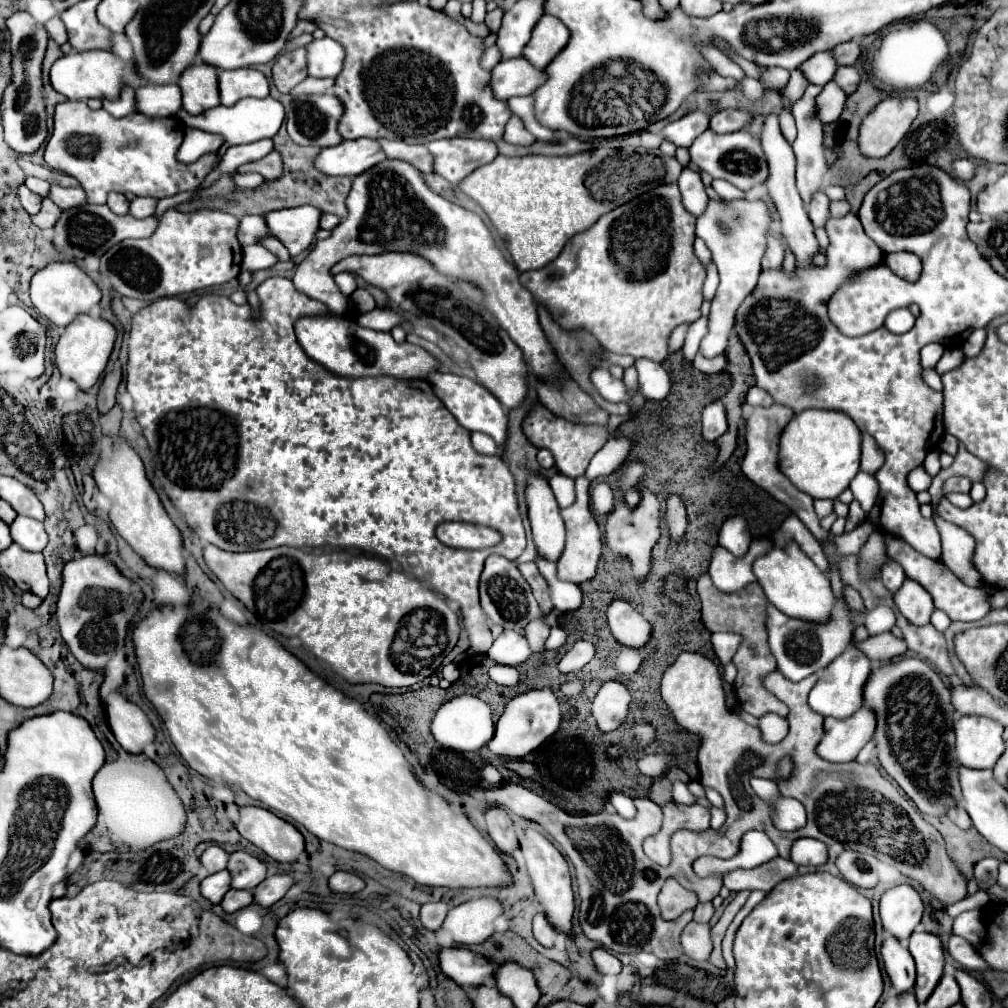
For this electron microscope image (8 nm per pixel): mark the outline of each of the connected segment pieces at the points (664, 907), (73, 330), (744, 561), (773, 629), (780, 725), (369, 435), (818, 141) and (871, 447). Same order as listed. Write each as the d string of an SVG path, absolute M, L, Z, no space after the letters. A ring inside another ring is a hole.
M680 887L680 897L670 897L670 889L660 891L658 895L658 907L662 917L666 919L676 919L680 913L686 909L694 909L698 903L696 897L682 897L682 887Z
M82 313L64 329L64 333L58 339L54 349L56 365L60 373L74 379L80 385L80 389L90 389L104 373L108 357L114 349L114 341L116 341L116 327L110 321Z
M754 539L750 545L750 553L746 553L746 557L742 557L742 559L732 557L732 553L728 553L724 547L718 547L712 555L712 563L708 569L712 583L720 591L732 593L732 591L738 591L744 585L756 581L756 577L752 573L752 561L756 557L764 555L770 547L772 547L770 541Z
M835 598L832 613L828 621L812 623L788 617L780 613L774 605L768 605L766 609L766 627L768 627L768 645L770 651L778 663L778 671L786 675L792 681L800 681L820 669L824 669L830 661L834 661L850 643L852 631L862 623L864 613L852 611L844 599Z
M766 713L766 715L762 715L758 719L758 729L762 733L762 741L766 741L766 743L778 743L786 735L788 723L780 715Z
M272 277L272 279L266 279L266 281L264 281L264 283L262 283L262 285L260 285L260 287L258 287L258 289L256 289L256 293L258 293L258 297L260 297L260 301L262 301L262 309L260 309L260 313L262 313L262 317L260 317L260 319L258 319L258 321L252 321L252 309L250 309L250 305L236 305L236 303L232 303L232 301L230 301L230 299L228 299L228 297L222 297L222 295L206 295L206 297L202 297L202 299L200 299L200 301L198 301L198 303L196 303L196 305L194 305L194 307L188 307L188 305L186 305L186 303L184 303L184 301L180 301L180 299L176 299L176 297L166 297L166 299L160 299L160 301L154 301L154 303L152 303L152 305L148 305L148 307L144 307L144 309L142 309L142 311L138 311L138 313L136 313L136 315L134 315L134 319L132 319L132 331L130 331L130 341L128 341L128 357L130 357L130 359L128 359L128 377L126 377L126 387L128 387L128 393L130 393L130 395L132 395L132 399L134 399L134 411L136 411L136 421L138 421L138 425L140 425L140 427L142 427L142 433L144 433L144 437L146 437L146 441L148 441L148 445L150 445L150 449L152 449L152 453L154 453L154 463L156 463L156 477L158 477L158 479L160 479L160 481L162 481L162 487L164 487L164 491L166 491L166 495L168 495L168 497L170 497L170 501L172 501L172 503L174 503L174 507L176 507L176 509L178 509L178 511L180 511L180 513L182 513L182 515L184 515L184 519L186 519L186 523L188 523L188 525L190 525L190 529L194 529L194 531L196 531L196 535L198 535L198 537L200 537L200 539L204 539L204 541L208 541L208 543L212 543L212 545L216 545L216 547L220 547L220 549L224 549L224 551L256 551L256 549L270 549L270 547L280 547L280 545L290 545L290 547L298 547L298 548L313 548L313 547L321 547L321 548L323 548L323 553L334 553L334 551L350 551L350 553L355 553L355 551L357 551L357 550L358 550L358 549L360 549L360 551L362 551L362 555L366 555L366 557L378 557L378 558L380 558L380 559L382 559L382 560L384 560L384 559L386 559L386 560L384 560L384 561L385 561L385 562L386 562L386 563L389 563L389 562L390 562L390 561L392 561L392 563L394 563L394 569L396 569L396 571L404 571L404 573L406 573L406 575L410 575L410 577L416 577L416 579L420 579L420 583L424 583L424 585L426 585L426 587L428 587L428 589L432 589L432 591L436 591L436 593L440 593L440 595L444 595L444 601L446 601L446 603L448 603L448 607L450 607L450 609L452 609L452 611L456 611L456 615L458 615L458 625L460 625L460 632L461 632L461 622L460 622L460 619L462 619L462 621L464 621L464 629L466 629L466 633L468 633L468 641L470 641L470 651L474 651L474 653L486 653L486 651L488 651L488 649L490 649L490 645L492 645L492 641L494 641L494 637L492 637L492 633L490 633L490 629L488 629L488 625L486 625L486 615L484 615L484 611L482 611L482 609L480 609L480 601L478 601L478 579L480 579L480 573L482 573L482 565L484 565L484 559L486 559L486 557L488 557L488 555L492 555L492 553L498 553L498 555L504 555L504 557L506 557L506 559L510 559L510 561L516 561L516 559L518 559L518 557L520 557L520 555L522 555L522 551L524 551L524 547L526 547L526 535L524 535L524 527L522 527L522 519L520 519L520 513L518 513L518 503L516 503L516 493L514 493L514 477L512 477L512 473L510 473L510 471L508 471L508 467L506 467L506 463L504 463L504 461L502 461L502 459L500 459L500 457L498 457L498 455L482 455L482 453L478 453L478 451L476 451L476 449L474 449L474 447L472 447L472 443L470 443L470 431L468 431L468 429L464 429L464 427L462 427L462 425L460 425L460 423L458 423L458 421L456 421L456 417L452 417L452 413L450 413L450 411L448 411L448 409L446 409L446 405L444 405L444 403L442 403L442 401L440 401L440 399L438 399L438 397L436 397L436 395L434 395L434 393L432 393L432 385L428 385L428 381L426 381L426 379L410 379L410 381L408 381L408 379L396 379L396 377L384 377L384 375L380 375L380 377L358 377L358 379L346 379L346 377L336 377L336 373L328 373L328 369L324 369L324 367L322 367L322 365L318 365L318 363L314 363L314 361L312 361L312 359L308 359L308 357L306 357L306 353L304 353L304 351L302 351L302 347L300 347L300 345L298 345L298 341L296 341L296 335L294 335L294 321L296 321L296 319L300 319L300 317L304 317L304 315L316 315L316 313L330 313L330 311L328 311L328 307L324 307L324 305L320 305L320 301L316 301L316 299L310 299L310 297L308 297L308 295L304 295L304 293L300 293L300 291L298 291L298 289L296 289L296 287L294 287L294 283L292 283L292 281L290 281L290 279L284 279L284 277ZM178 417L180 417L180 419L184 419L184 421L186 421L186 431L184 431L184 429L182 429L182 427L180 427L180 423L178 423ZM236 505L252 505L252 509L248 509L248 513L236 513ZM256 509L268 509L268 513L272 513L272 525L268 525L268 513L256 513ZM442 521L472 521L472 523L482 523L482 525L488 525L488 527L500 527L500 533L502 533L502 541L500 541L500 545L494 545L494 547L490 547L490 549L478 549L478 551L470 551L470 549L452 549L452 547L444 547L444 545L442 545L442 543L440 543L440 541L438 541L438 539L436 539L436 535L434 535L434 529L436 529L436 525L438 525L438 523L442 523Z
M808 85L804 95L792 107L792 115L794 115L796 127L798 127L798 137L792 143L792 149L794 149L794 155L796 155L796 185L798 185L798 191L804 199L804 203L808 203L810 195L816 189L822 187L822 179L828 171L826 157L824 157L824 147L822 147L822 127L820 127L820 121L816 121L816 113L814 113L814 99L816 99L818 93L820 93L820 87Z
M862 433L862 459L860 459L860 469L866 473L876 473L880 465L884 463L884 453L876 445L876 441L868 435Z

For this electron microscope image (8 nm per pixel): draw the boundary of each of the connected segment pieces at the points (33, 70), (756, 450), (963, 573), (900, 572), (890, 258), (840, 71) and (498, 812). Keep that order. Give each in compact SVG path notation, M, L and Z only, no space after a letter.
M18 11L8 21L8 31L12 35L12 83L4 91L4 141L16 153L34 153L46 141L46 111L42 101L42 79L40 65L46 53L46 43L50 39L42 23L38 23L30 13Z
M770 405L770 407L750 407L746 411L746 455L742 461L742 473L758 487L762 487L766 493L770 493L776 501L784 503L788 509L792 509L794 515L798 515L802 519L802 523L814 533L814 537L818 541L824 541L826 537L830 537L830 533L822 531L820 527L820 519L814 513L812 507L812 497L808 497L806 493L802 493L800 489L796 489L780 471L776 465L776 453L778 453L778 439L782 429L788 425L788 421L792 419L794 411L786 405Z
M934 507L932 519L938 527L938 533L942 537L942 563L966 585L970 587L982 587L984 581L980 573L976 571L972 557L974 557L974 539L960 527L944 521L936 507Z
M888 561L882 569L882 583L884 587L890 591L890 593L896 593L900 589L900 585L904 583L906 575L904 575L904 569L896 563L896 561Z
M888 253L884 261L892 269L892 273L906 281L916 281L920 277L922 265L914 253Z
M844 65L844 67L838 67L838 69L836 69L832 81L834 81L846 95L850 95L850 93L854 93L856 87L858 87L860 73L858 73L858 69L856 69L854 65L850 65L850 67Z
M492 807L486 811L486 825L488 825L488 835L494 841L496 849L502 855L514 857L516 849L520 847L518 843L518 835L516 835L516 827L512 823L512 819L508 817L508 813L500 807Z

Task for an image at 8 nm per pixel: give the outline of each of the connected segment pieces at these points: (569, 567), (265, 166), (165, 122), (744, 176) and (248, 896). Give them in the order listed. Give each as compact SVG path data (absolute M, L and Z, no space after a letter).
M576 477L576 501L568 509L562 509L564 523L568 523L568 535L566 535L566 547L562 557L558 559L558 579L570 581L576 584L590 581L596 575L596 563L602 551L602 533L598 529L598 523L590 511L590 479L588 477Z
M272 151L268 157L254 161L254 163L248 163L248 165L242 165L238 169L238 173L248 173L248 171L256 171L256 173L264 175L266 181L276 181L284 175L284 161L282 161L278 151Z
M64 101L56 105L54 133L46 145L44 161L56 171L76 177L88 195L88 203L106 203L110 191L162 199L198 189L208 173L220 165L218 153L206 153L194 165L180 163L176 153L182 139L184 125L176 117L150 119L132 113L116 119L104 109L92 111L86 101Z
M706 129L700 137L696 137L696 141L688 147L688 151L690 151L692 163L696 163L702 171L712 175L714 179L730 181L732 185L736 185L742 191L748 191L750 187L766 181L766 177L768 177L768 167L766 167L766 159L760 149L760 143L756 141L756 137L752 137L746 131L718 135L718 133L712 133L710 129Z
M230 889L230 891L224 895L224 899L222 899L220 905L222 905L222 909L224 909L226 913L236 913L236 911L248 907L252 901L254 901L254 899L252 899L252 891L236 891L236 889Z

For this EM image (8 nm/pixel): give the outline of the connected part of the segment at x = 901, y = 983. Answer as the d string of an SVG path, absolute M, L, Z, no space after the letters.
M888 937L882 945L882 963L896 993L904 993L912 989L916 979L914 961L904 943L896 941L894 937Z

